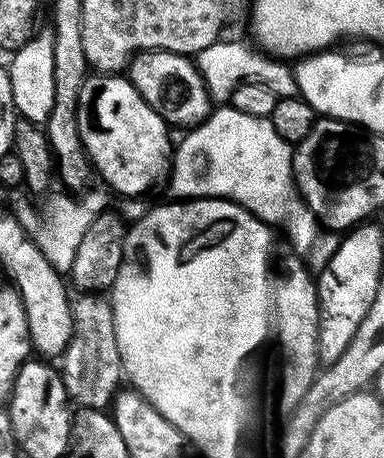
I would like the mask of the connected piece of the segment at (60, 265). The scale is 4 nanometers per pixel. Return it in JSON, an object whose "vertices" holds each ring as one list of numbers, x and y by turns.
{"vertices":[[92,189,86,193,81,199,81,204,72,204,69,200,70,195,64,191,52,191,48,193,42,200,43,206,41,214,38,216,33,208,25,208,18,213,18,220,28,235,35,240,39,246,40,252,47,258,54,269,62,274,70,273,73,260,76,256,76,250,81,244,84,234,90,229,90,226,96,221,96,217,108,209,109,198,108,191]]}

